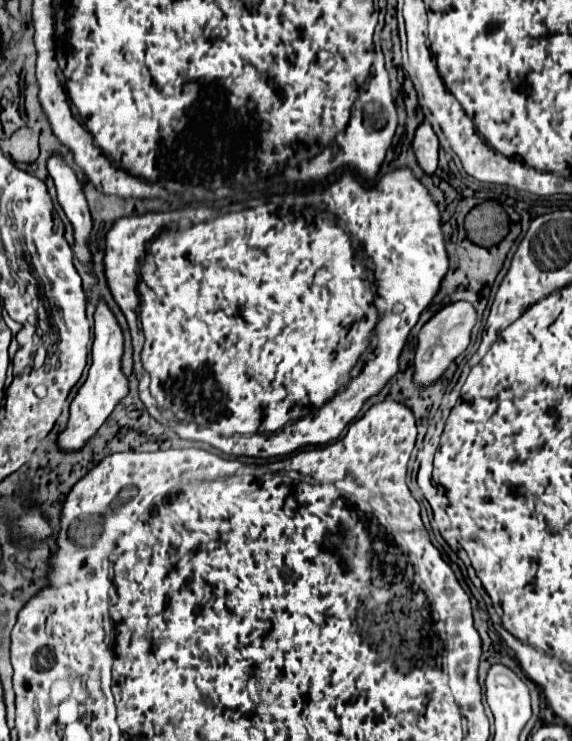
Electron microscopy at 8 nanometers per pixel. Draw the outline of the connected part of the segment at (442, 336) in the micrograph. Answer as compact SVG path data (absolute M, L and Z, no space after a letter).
M468 301L450 303L424 323L424 327L418 333L418 347L416 347L416 359L414 359L414 367L416 367L414 379L418 385L430 385L438 377L442 377L446 367L468 347L470 331L474 323L476 323L476 311Z

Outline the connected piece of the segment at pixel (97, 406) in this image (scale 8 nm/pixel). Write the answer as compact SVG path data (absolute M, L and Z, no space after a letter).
M98 299L94 311L94 347L92 347L92 367L86 383L78 389L72 405L70 419L64 433L58 437L58 443L64 451L78 451L106 421L112 409L128 395L128 379L122 373L122 353L124 353L124 335L122 329L106 305L104 299Z

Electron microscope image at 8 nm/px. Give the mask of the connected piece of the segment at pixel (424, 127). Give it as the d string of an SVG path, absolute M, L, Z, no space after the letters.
M422 123L416 133L414 133L414 141L412 141L412 151L416 155L416 161L420 165L420 169L426 175L432 175L438 167L438 137L432 131L430 123Z

